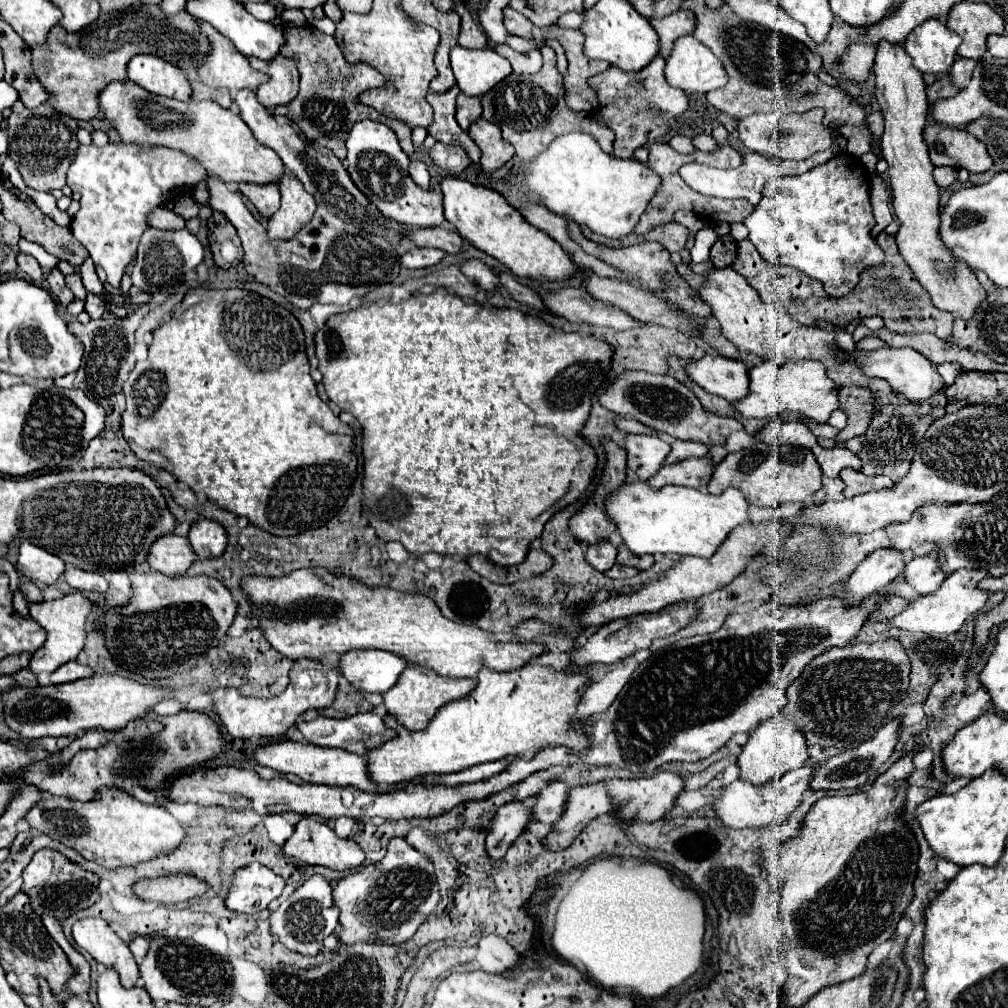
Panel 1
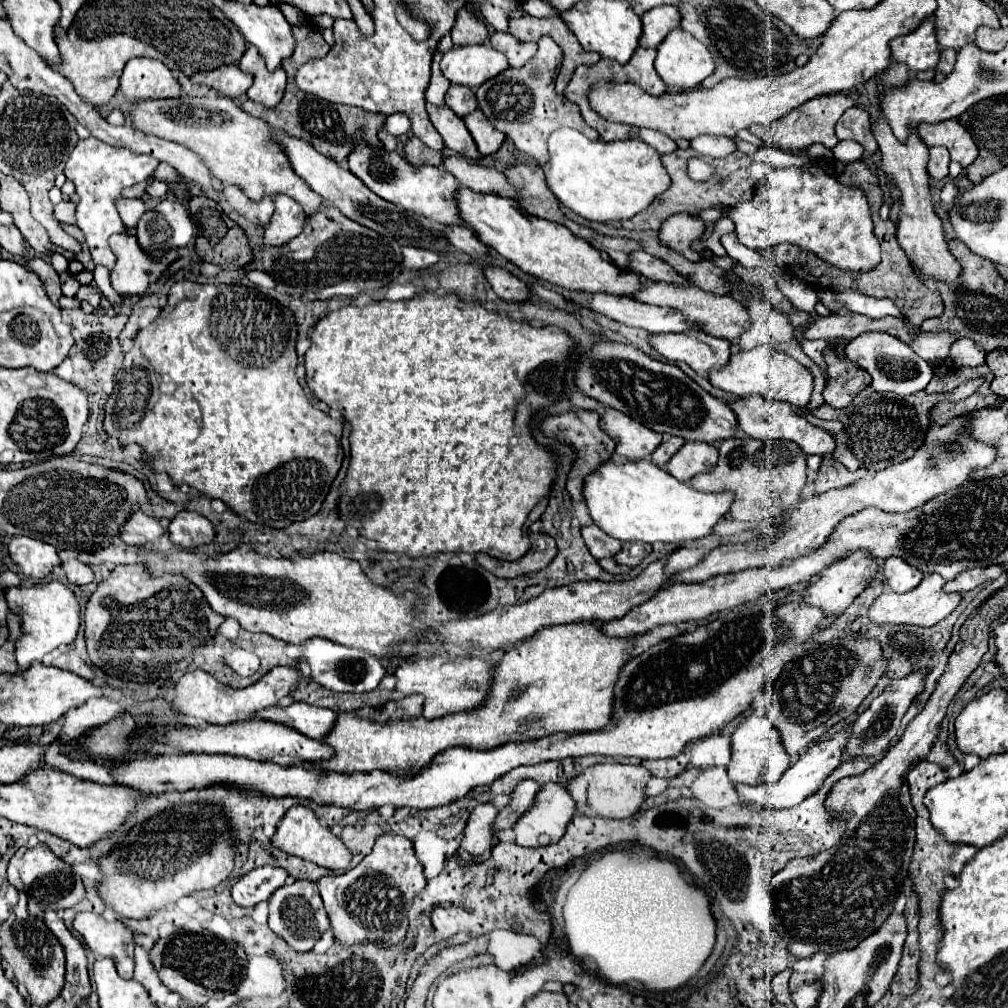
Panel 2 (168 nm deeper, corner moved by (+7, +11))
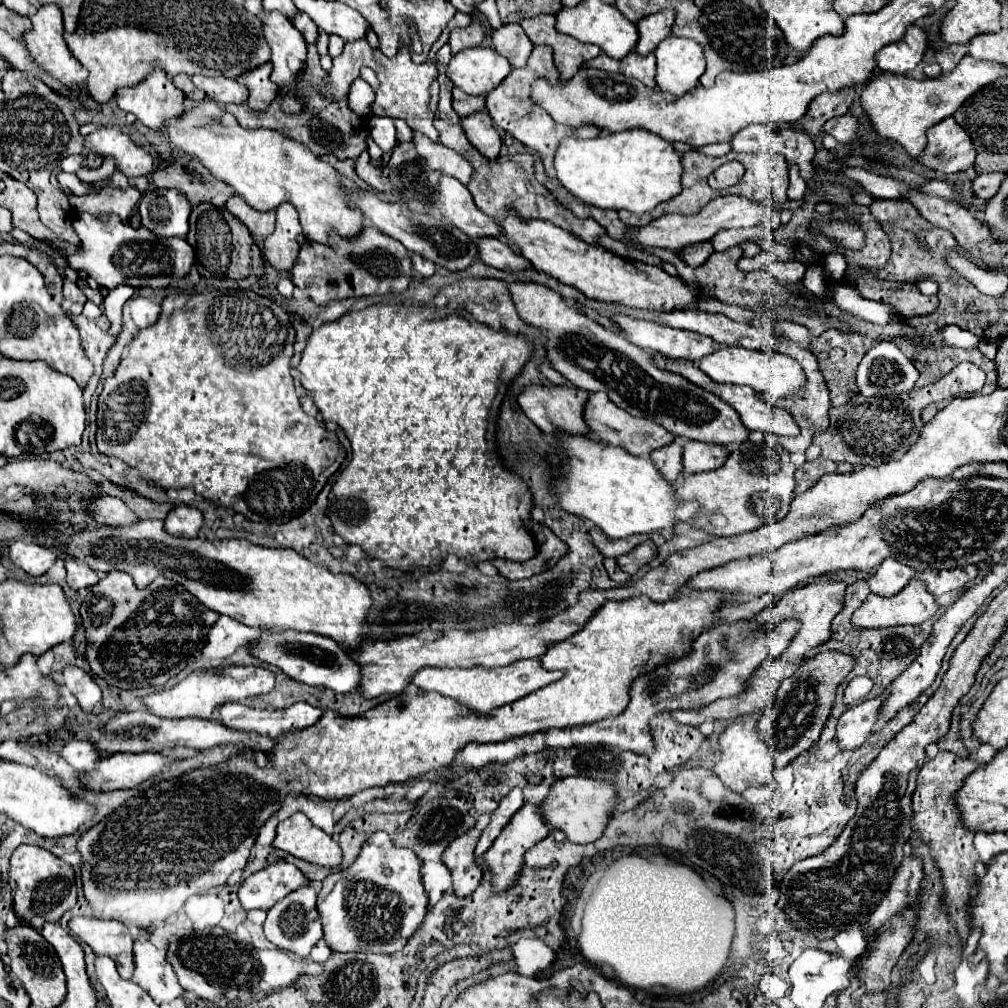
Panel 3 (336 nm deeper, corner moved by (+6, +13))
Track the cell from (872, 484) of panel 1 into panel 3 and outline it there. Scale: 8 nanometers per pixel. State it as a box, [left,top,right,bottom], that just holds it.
[795,457,853,495]

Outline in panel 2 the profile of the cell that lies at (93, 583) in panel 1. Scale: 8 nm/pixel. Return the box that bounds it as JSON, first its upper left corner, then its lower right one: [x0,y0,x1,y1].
[62,561,94,585]

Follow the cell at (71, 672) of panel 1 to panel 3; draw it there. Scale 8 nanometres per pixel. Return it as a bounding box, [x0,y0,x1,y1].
[63,665,101,711]

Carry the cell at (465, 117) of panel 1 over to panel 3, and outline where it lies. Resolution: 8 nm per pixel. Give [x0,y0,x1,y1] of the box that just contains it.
[453,87,485,117]

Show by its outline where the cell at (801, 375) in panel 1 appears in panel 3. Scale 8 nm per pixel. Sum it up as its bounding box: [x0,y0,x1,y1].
[699,345,803,405]

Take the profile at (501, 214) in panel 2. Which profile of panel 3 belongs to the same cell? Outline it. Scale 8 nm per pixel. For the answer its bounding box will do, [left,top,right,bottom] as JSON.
[499,213,699,311]

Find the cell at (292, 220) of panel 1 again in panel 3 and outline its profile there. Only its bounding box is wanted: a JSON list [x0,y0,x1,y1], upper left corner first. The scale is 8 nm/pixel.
[265,203,305,271]

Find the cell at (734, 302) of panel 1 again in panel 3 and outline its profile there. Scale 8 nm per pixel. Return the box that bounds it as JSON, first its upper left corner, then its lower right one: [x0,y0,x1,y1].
[767,337,831,451]

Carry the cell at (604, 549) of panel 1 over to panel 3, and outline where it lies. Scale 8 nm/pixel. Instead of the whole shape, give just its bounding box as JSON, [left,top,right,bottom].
[589,527,647,557]

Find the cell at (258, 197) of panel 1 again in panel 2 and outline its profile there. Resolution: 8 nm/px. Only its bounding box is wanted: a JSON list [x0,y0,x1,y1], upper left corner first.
[224,187,274,227]

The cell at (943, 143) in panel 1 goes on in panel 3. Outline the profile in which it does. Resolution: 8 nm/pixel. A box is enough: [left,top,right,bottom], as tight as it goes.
[925,117,977,173]

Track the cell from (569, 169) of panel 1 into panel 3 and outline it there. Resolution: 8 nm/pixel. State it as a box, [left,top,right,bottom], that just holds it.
[555,129,681,213]

